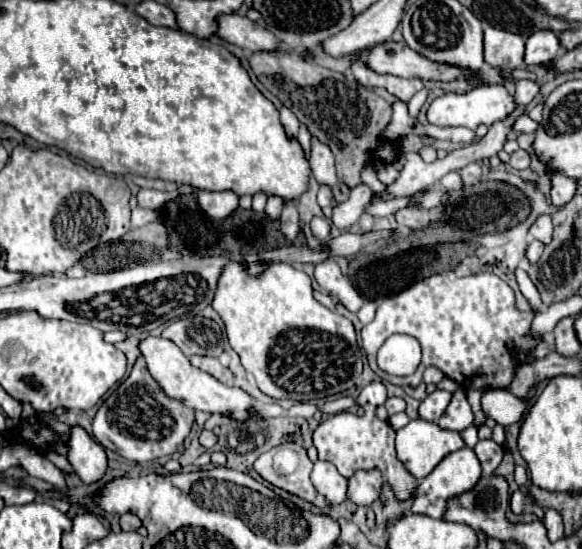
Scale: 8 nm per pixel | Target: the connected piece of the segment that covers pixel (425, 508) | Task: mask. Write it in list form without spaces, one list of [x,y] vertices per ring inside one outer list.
[[[459,448],[451,454],[447,454],[437,466],[435,470],[421,480],[421,492],[417,492],[413,505],[410,509],[411,514],[425,514],[431,518],[441,518],[445,512],[445,504],[449,498],[459,496],[461,492],[467,492],[469,488],[473,488],[473,484],[479,480],[481,476],[481,466],[479,460],[475,456],[475,452],[471,448]]]

